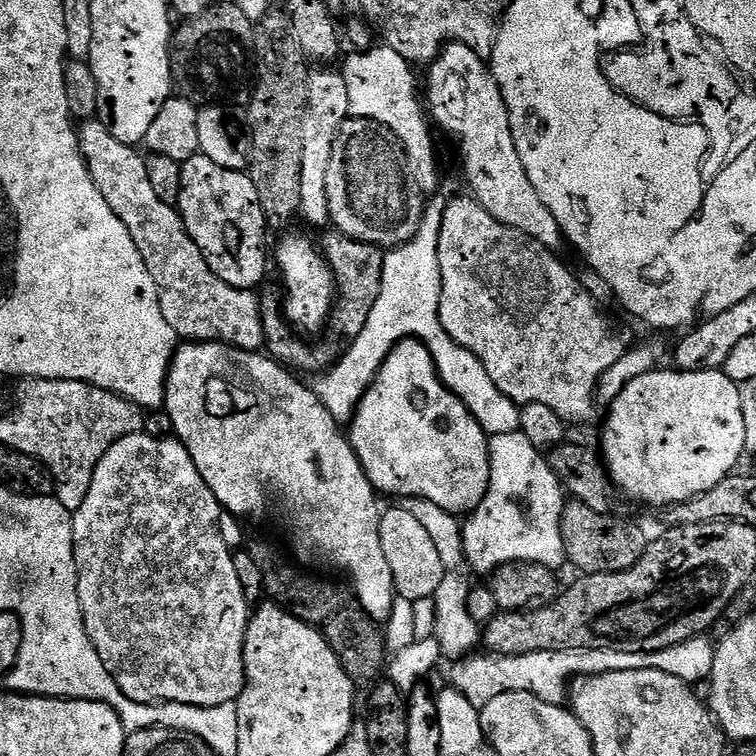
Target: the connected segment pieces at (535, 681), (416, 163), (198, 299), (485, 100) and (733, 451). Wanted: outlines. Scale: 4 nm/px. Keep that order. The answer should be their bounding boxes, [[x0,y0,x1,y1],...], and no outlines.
[[450,637,715,709],[340,46,436,185],[79,118,264,351],[426,42,565,248],[602,370,746,504]]

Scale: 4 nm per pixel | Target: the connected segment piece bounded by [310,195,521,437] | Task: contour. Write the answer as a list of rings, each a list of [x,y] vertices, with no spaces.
[[[432,196],[427,197],[424,206],[424,217],[418,226],[418,234],[408,244],[402,244],[399,248],[393,248],[385,255],[384,273],[382,274],[382,294],[378,294],[378,302],[374,302],[374,310],[370,310],[370,318],[366,318],[366,327],[362,334],[354,338],[351,344],[344,350],[344,355],[331,368],[319,373],[316,381],[311,381],[312,392],[330,410],[330,414],[336,419],[336,423],[344,426],[351,421],[360,404],[360,400],[366,394],[368,387],[375,381],[380,367],[386,362],[387,356],[391,354],[392,348],[397,343],[406,339],[421,340],[430,350],[430,354],[436,357],[436,369],[440,372],[440,380],[452,393],[464,403],[474,414],[474,418],[487,432],[489,437],[498,434],[514,434],[520,431],[521,405],[516,404],[498,386],[494,386],[494,378],[486,370],[486,366],[468,348],[458,346],[440,321],[440,295],[442,294],[442,270],[440,269],[440,231],[444,225],[444,215],[448,209],[449,197]]]

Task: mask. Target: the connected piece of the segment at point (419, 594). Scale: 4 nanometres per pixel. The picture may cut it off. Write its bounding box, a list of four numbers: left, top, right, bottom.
[380,506,444,602]

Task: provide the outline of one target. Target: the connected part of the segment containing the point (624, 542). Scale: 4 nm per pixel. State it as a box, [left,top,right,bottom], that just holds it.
[560,499,666,574]

